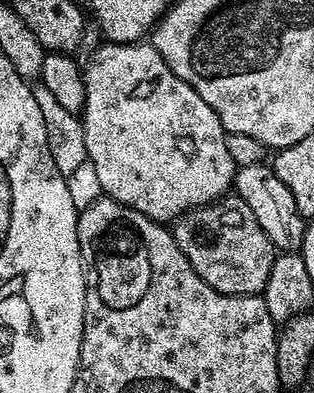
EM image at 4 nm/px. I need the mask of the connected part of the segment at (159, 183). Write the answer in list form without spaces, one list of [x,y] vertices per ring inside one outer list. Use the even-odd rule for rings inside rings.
[[[115,43],[101,44],[100,48],[96,49],[93,57],[90,59],[88,66],[83,69],[84,83],[85,83],[85,105],[82,112],[82,122],[85,133],[86,151],[88,152],[88,160],[94,163],[94,171],[98,171],[98,183],[102,183],[104,193],[112,197],[115,201],[120,201],[124,205],[128,205],[134,211],[138,211],[142,215],[146,215],[151,221],[158,221],[161,223],[171,223],[180,216],[181,213],[187,213],[189,209],[198,209],[202,205],[211,205],[213,201],[220,200],[233,188],[236,180],[237,165],[230,159],[230,151],[226,151],[226,134],[222,123],[218,119],[218,115],[214,115],[212,108],[206,103],[206,99],[202,99],[202,95],[198,95],[198,91],[194,91],[194,87],[190,83],[186,83],[178,75],[174,75],[174,71],[170,71],[170,67],[162,59],[162,55],[150,43],[133,43],[131,45],[118,45]]]

